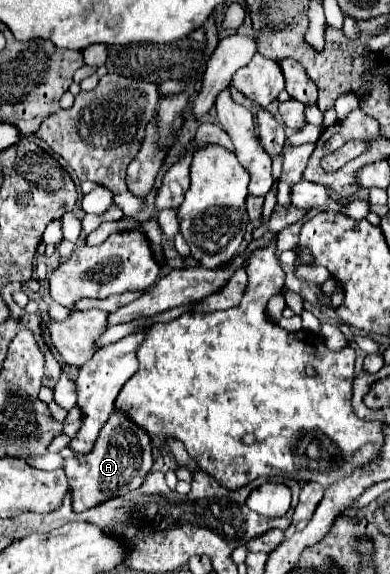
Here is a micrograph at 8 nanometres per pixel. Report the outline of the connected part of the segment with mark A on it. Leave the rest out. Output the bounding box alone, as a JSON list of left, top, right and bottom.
[63,410,153,512]

